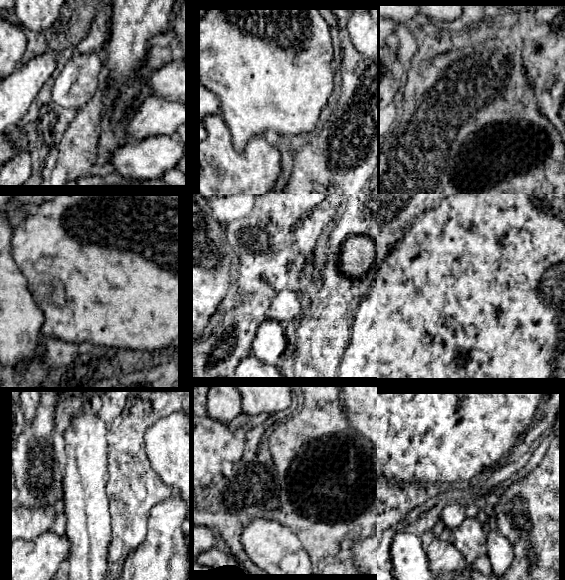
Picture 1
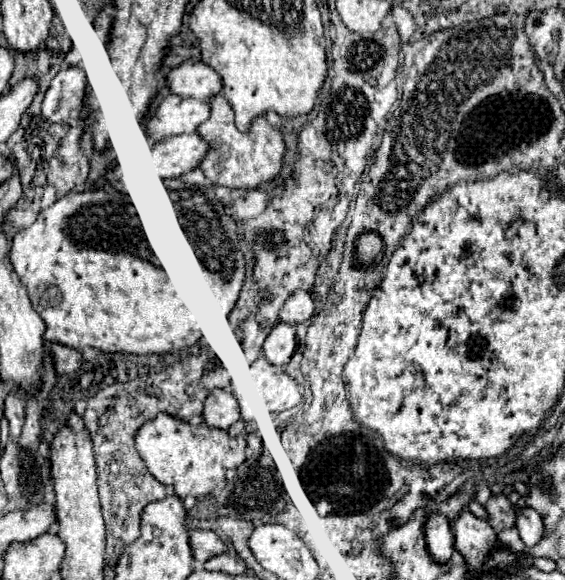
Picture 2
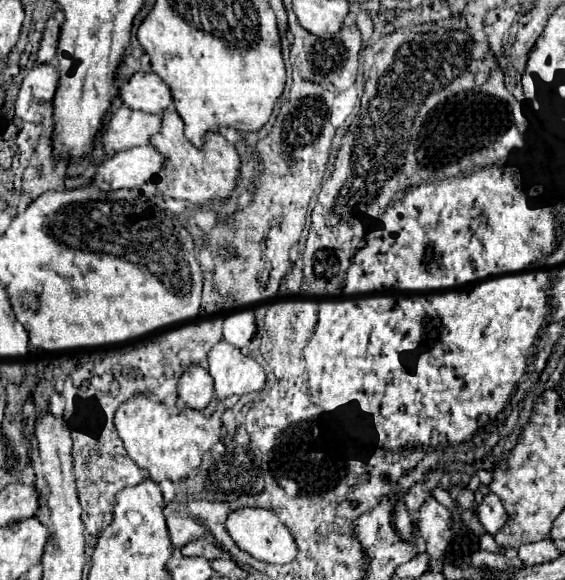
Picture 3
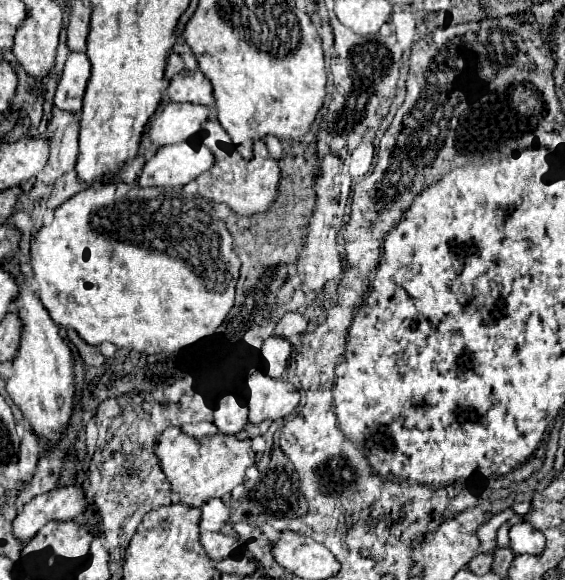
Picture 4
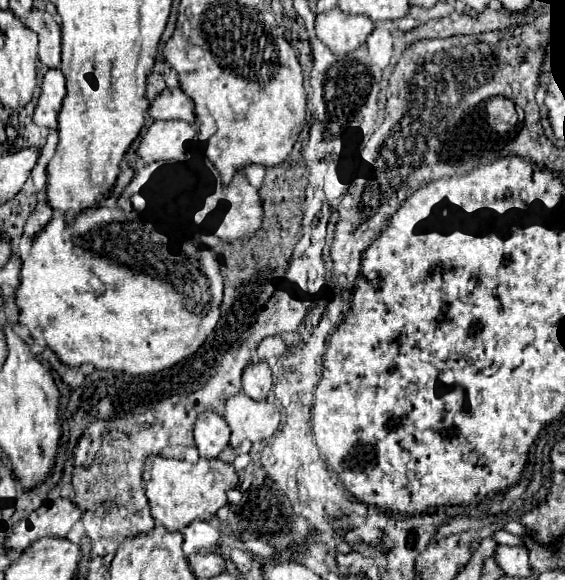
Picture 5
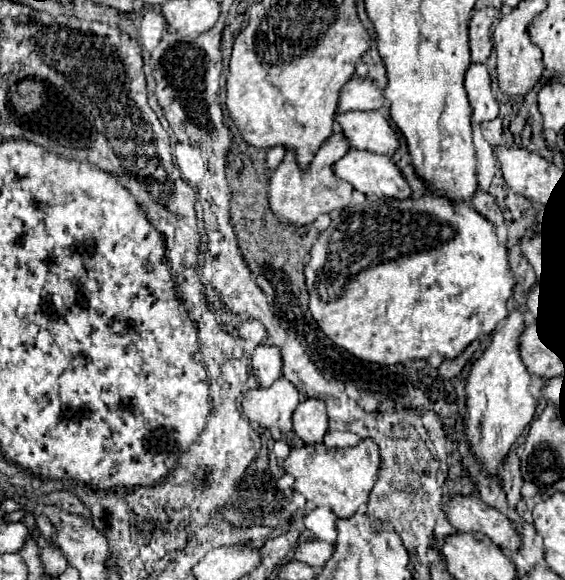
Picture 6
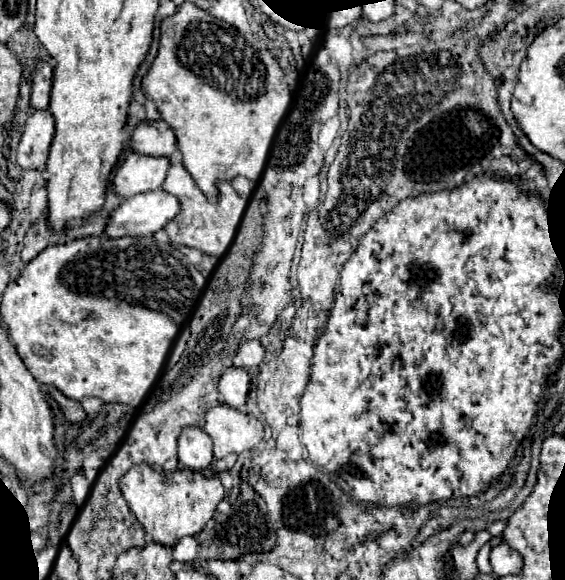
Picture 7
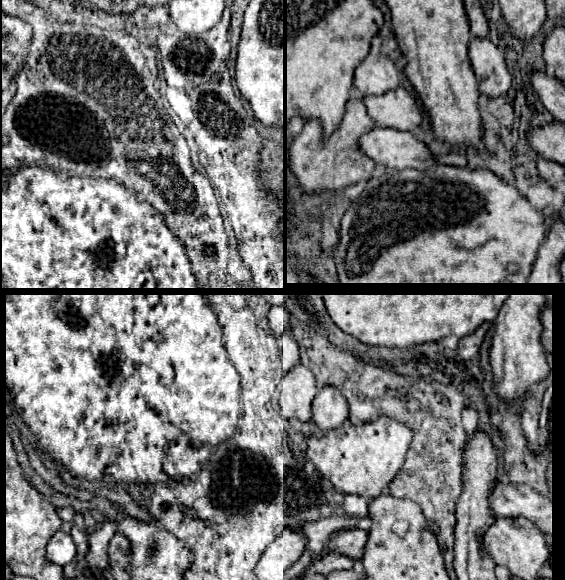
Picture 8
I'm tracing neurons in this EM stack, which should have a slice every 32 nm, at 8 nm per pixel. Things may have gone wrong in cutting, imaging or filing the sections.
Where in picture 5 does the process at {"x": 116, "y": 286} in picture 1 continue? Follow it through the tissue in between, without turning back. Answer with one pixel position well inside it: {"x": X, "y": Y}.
{"x": 135, "y": 293}

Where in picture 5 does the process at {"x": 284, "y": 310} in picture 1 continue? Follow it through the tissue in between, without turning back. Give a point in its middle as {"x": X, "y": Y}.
{"x": 271, "y": 347}

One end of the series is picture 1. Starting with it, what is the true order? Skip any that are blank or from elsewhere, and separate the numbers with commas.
1, 2, 3, 8, 7, 4, 6, 5

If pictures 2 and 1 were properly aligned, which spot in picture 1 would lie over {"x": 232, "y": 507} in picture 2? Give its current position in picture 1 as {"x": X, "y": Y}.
{"x": 229, "y": 503}

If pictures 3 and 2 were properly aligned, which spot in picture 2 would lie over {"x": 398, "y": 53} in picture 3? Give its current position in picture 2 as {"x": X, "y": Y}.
{"x": 441, "y": 50}

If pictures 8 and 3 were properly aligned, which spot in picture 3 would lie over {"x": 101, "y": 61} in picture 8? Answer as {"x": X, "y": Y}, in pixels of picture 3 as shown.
{"x": 420, "y": 57}

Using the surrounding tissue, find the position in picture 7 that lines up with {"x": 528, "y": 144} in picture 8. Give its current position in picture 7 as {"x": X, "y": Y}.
{"x": 4, "y": 223}

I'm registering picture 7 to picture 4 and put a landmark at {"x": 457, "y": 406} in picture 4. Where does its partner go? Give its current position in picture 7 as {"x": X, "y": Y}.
{"x": 426, "y": 432}

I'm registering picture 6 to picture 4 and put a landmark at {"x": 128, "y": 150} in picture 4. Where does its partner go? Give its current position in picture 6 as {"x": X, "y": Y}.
{"x": 423, "y": 161}

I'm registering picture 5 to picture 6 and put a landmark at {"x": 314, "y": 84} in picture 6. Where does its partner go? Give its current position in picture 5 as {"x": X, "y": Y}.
{"x": 216, "y": 96}

